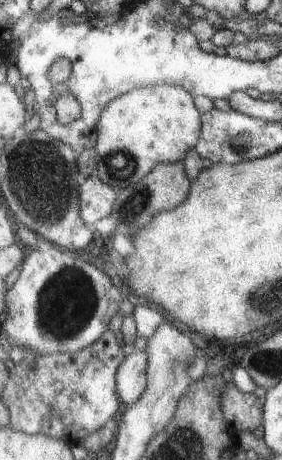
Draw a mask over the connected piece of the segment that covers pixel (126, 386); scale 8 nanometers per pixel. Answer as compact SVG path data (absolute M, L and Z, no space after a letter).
M133 351L115 370L115 396L119 408L129 406L145 388L145 351Z

